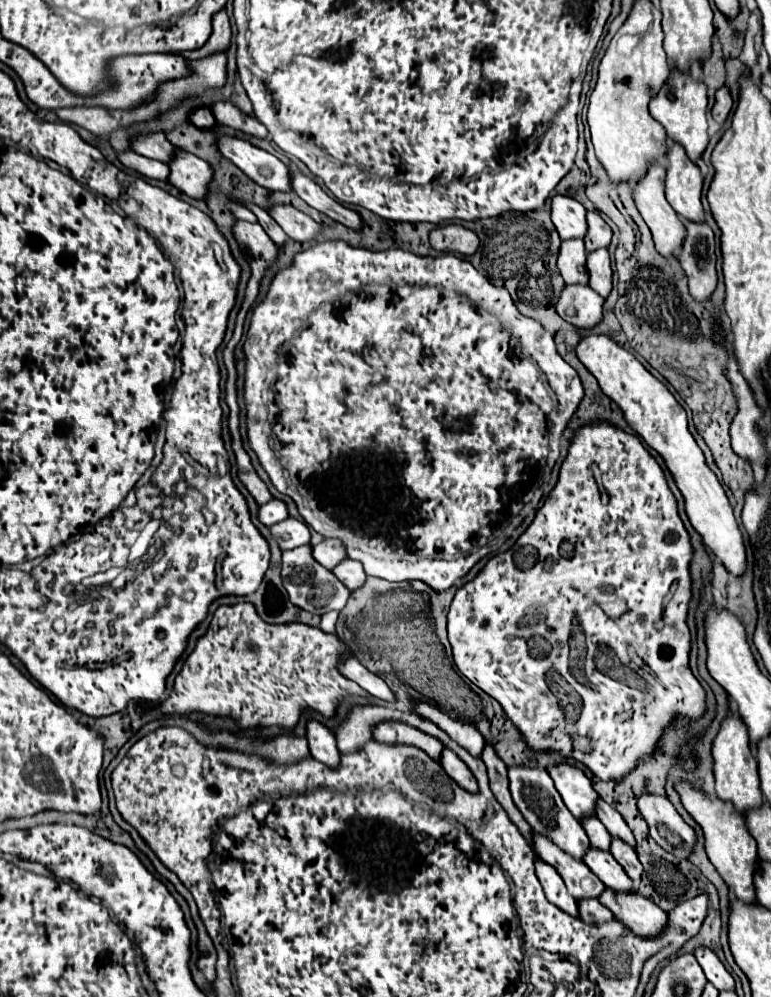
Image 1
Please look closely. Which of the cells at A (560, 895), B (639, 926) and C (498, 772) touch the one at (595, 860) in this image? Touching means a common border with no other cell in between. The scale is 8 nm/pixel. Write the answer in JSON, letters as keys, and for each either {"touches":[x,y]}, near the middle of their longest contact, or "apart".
{"A":"apart","B":{"touches":[620,892]},"C":"apart"}

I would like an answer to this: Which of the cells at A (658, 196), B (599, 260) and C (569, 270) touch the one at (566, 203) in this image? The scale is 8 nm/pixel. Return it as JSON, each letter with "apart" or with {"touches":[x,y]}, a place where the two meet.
{"A":"apart","B":"apart","C":{"touches":[573,238]}}

